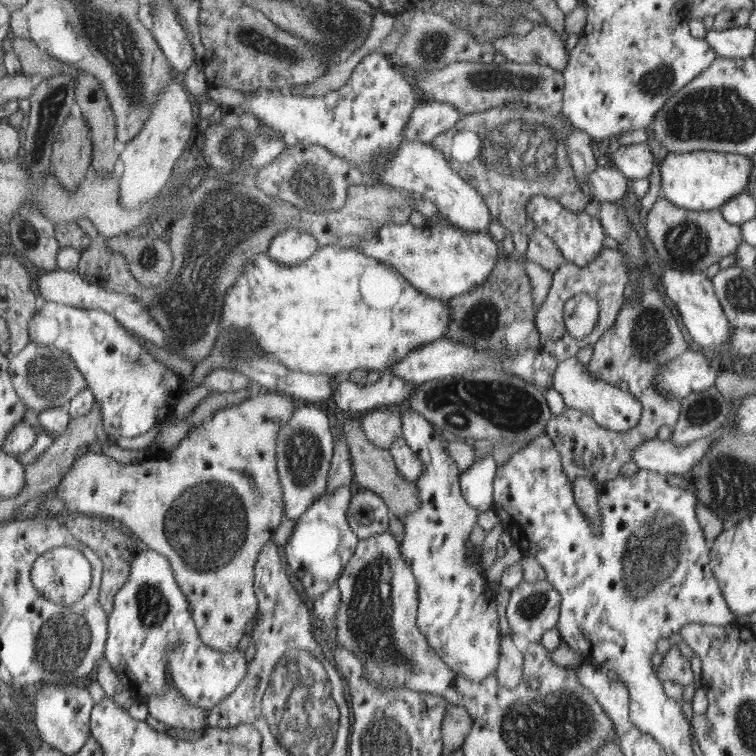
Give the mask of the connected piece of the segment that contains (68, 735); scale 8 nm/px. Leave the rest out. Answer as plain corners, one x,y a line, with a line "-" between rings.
44,683
34,698
34,708
36,710
35,721
36,730
40,734
40,738
49,744
52,748
57,748
67,755
77,753
84,748
86,741
92,736
92,698
88,694
88,690
84,688
84,684
70,683
62,686
60,683

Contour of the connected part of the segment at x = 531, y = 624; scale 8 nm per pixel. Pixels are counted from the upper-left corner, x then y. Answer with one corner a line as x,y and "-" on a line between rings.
522,581
511,589
509,605
505,612
511,634
522,636
529,643
540,643
542,636
557,626
557,622
560,620
561,602
561,593
547,581
532,584

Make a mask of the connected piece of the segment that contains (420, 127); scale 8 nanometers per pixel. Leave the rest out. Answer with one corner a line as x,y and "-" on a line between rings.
432,101
413,110
409,129
405,130
405,142
431,142
441,132
452,128
461,113
450,103

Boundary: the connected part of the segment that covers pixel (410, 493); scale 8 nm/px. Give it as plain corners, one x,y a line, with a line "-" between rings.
360,417
344,419
343,431
349,444
354,472
353,481
356,487
370,489
373,493
380,495
388,504
389,513
397,520
403,521
406,515
418,511
421,499
418,498
417,482
407,481
401,476
390,450
378,447
376,443
369,441
368,435
362,430

